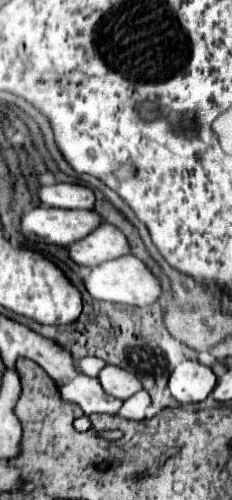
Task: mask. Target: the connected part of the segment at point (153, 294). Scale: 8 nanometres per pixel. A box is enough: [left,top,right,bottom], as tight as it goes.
[83,254,161,306]

